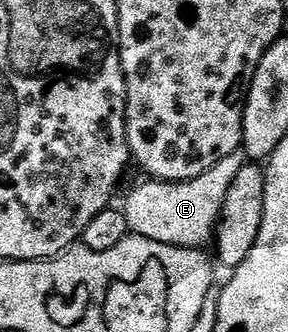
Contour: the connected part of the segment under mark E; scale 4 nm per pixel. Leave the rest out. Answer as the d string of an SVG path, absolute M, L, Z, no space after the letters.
M240 151L222 157L218 165L206 169L198 177L181 183L161 183L143 181L124 199L122 210L128 230L132 235L140 235L150 241L158 241L175 247L203 248L204 242L213 238L217 223L220 222L222 201L226 201L226 192L230 189L238 169L246 162Z

